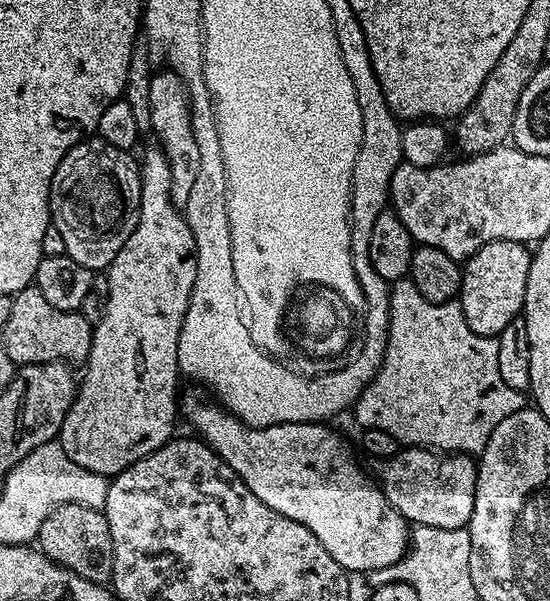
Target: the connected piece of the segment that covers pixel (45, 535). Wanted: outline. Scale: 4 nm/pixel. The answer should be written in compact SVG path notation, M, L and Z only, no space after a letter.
M81 504L58 506L52 511L50 518L42 522L38 547L55 564L59 564L76 576L102 585L107 585L112 579L114 546L110 538L110 526L101 509Z

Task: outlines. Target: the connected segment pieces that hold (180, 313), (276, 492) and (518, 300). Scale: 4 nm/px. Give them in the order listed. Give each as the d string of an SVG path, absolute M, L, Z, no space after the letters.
M151 146L144 152L144 161L139 161L138 171L140 174L140 217L134 226L134 234L126 238L126 246L118 250L118 254L113 258L111 264L106 269L106 275L110 282L110 298L106 304L106 314L97 322L92 329L92 345L86 363L83 365L82 379L76 389L76 400L70 406L66 414L66 422L62 422L58 443L62 450L78 466L90 470L99 476L113 477L124 472L134 462L154 454L163 444L167 444L173 439L176 428L176 383L182 380L182 373L178 366L178 334L182 330L182 322L186 318L186 310L190 306L190 294L194 290L194 274L198 274L198 262L196 261L196 243L194 234L190 226L184 220L181 209L174 206L170 198L170 162L166 162L164 151L158 146Z
M192 404L188 408L188 416L197 428L199 435L209 448L220 455L232 469L250 486L270 510L278 510L278 514L286 514L286 518L294 518L294 522L302 522L322 546L326 546L330 558L338 562L345 572L367 574L392 566L399 562L409 548L410 525L386 498L379 483L372 480L360 469L358 461L352 457L350 449L336 432L328 429L324 422L315 424L275 424L265 428L251 428L244 424L233 413L223 407L212 404Z
M491 240L468 257L462 268L458 303L474 334L499 337L500 332L523 313L531 261L532 252L513 240Z

